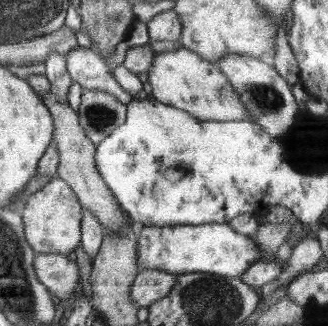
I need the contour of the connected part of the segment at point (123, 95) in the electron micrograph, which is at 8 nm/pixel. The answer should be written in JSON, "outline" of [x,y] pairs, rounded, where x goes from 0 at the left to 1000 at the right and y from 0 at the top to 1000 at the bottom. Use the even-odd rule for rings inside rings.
{"outline":[[[232,141],[204,172],[204,212],[226,252],[256,276],[311,276],[348,288],[372,316],[393,319],[409,291],[390,285],[341,233],[320,175],[296,150]]]}

